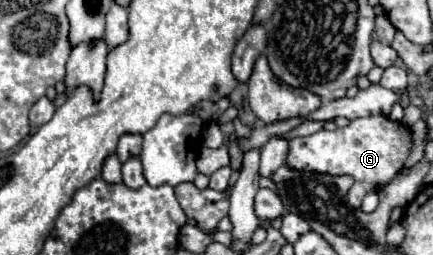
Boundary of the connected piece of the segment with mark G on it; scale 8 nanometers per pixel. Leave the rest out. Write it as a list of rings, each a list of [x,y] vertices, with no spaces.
[[[384,114],[354,118],[344,128],[336,128],[334,132],[320,130],[306,138],[294,138],[288,144],[288,166],[296,170],[314,170],[326,174],[352,174],[354,186],[348,192],[348,202],[354,208],[360,208],[362,198],[372,192],[380,190],[394,178],[412,150],[412,136],[408,126],[402,122],[394,122]]]

